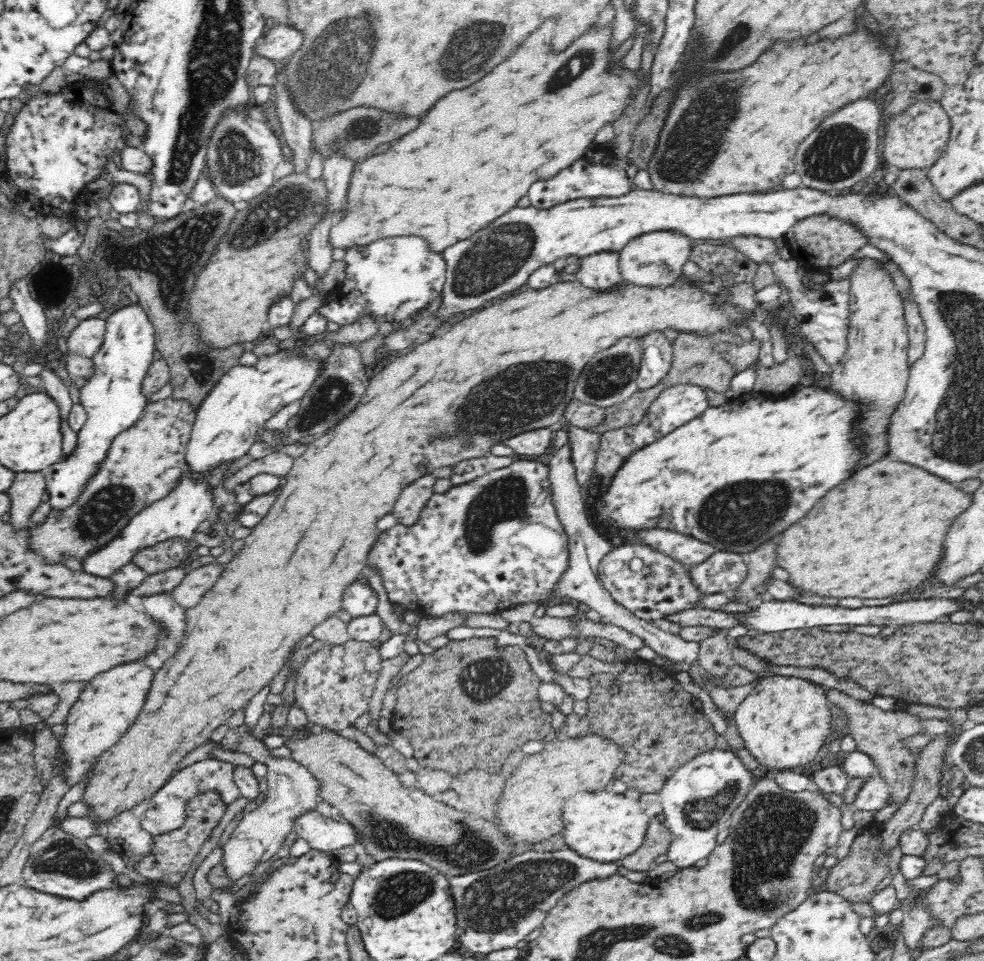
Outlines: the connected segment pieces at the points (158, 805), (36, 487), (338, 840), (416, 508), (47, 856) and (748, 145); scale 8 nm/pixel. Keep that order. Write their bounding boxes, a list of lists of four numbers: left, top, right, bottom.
[[131,758,241,836],[8,472,47,530],[293,810,358,852],[393,474,436,526],[21,762,120,900],[646,26,897,199]]

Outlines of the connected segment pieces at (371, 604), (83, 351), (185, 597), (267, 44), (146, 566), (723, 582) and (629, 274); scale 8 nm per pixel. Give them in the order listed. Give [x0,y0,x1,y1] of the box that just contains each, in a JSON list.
[[341,572,378,618],[66,316,105,359],[171,563,224,609],[256,23,305,62],[132,537,194,575],[689,551,748,595],[619,230,693,286]]

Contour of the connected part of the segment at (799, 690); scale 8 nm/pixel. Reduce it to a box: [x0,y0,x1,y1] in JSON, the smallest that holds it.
[733,676,830,773]

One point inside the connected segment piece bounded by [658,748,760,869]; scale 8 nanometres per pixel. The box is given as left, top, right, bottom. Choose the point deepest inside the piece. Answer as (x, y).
(697, 800)

